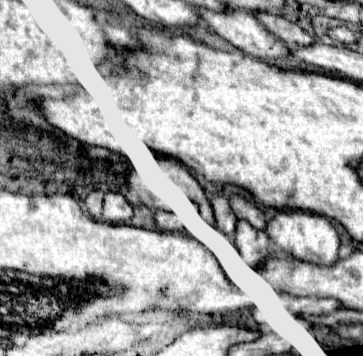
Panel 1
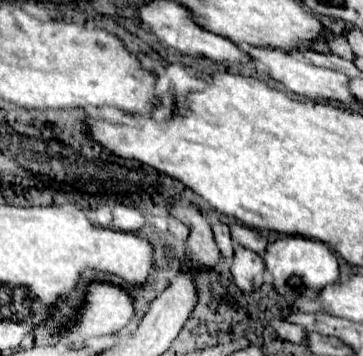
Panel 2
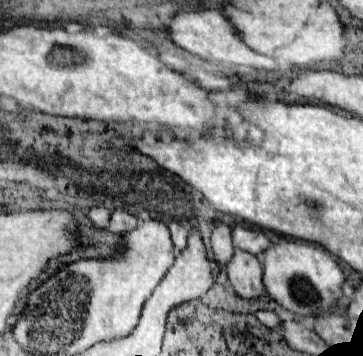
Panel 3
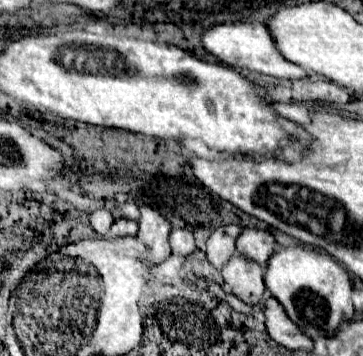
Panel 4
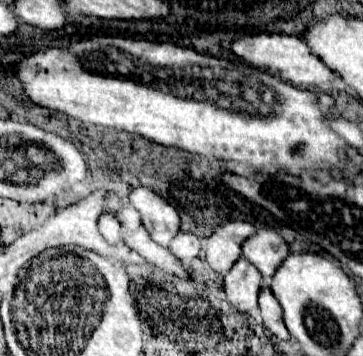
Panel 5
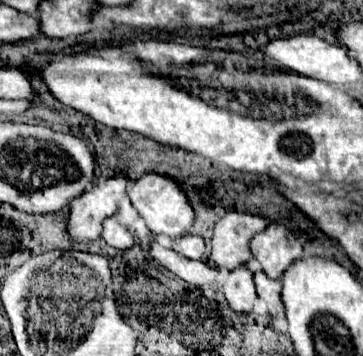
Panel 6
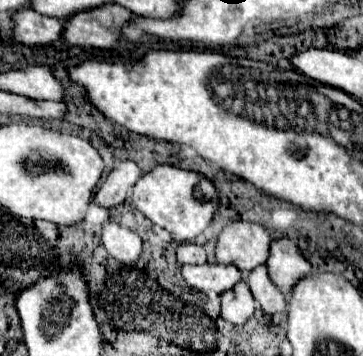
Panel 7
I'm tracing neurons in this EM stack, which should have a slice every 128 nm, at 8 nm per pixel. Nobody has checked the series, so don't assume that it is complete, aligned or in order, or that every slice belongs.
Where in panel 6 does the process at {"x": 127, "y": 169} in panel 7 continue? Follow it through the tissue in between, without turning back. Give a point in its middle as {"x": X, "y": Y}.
{"x": 99, "y": 203}

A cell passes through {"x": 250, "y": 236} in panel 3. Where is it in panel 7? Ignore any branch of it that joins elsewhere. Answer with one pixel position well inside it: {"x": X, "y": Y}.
{"x": 287, "y": 266}

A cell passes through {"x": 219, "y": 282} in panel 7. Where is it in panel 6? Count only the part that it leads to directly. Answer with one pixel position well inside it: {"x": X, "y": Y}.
{"x": 200, "y": 273}

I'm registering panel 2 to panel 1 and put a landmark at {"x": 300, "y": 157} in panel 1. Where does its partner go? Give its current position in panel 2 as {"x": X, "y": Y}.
{"x": 291, "y": 178}

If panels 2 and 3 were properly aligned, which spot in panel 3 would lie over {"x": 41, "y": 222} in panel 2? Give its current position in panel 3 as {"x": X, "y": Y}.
{"x": 37, "y": 222}

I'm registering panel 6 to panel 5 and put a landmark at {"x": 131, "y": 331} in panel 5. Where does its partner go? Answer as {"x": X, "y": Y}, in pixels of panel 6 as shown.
{"x": 134, "y": 329}

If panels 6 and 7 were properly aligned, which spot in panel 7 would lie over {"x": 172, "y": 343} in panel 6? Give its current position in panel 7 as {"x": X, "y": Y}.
{"x": 169, "y": 346}

